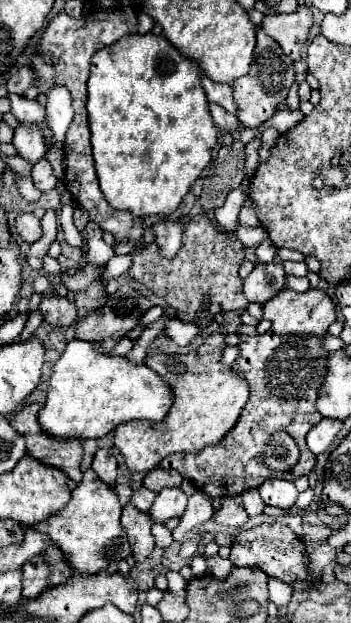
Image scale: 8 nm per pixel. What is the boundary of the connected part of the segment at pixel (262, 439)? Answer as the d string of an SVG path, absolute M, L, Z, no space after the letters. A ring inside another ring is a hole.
M274 331L262 335L240 335L240 359L234 363L234 371L244 375L250 385L250 399L240 413L236 427L216 443L204 447L204 451L192 453L172 453L160 461L164 469L176 469L182 477L190 479L200 491L210 497L230 497L240 495L248 489L260 487L266 479L284 477L294 481L300 475L308 475L316 463L316 457L306 447L306 433L322 421L316 409L318 391L328 373L328 351L324 351L324 337L302 337L302 335L276 335ZM284 431L288 433L298 449L300 459L290 471L274 471L264 461L264 447L270 443L272 435Z

